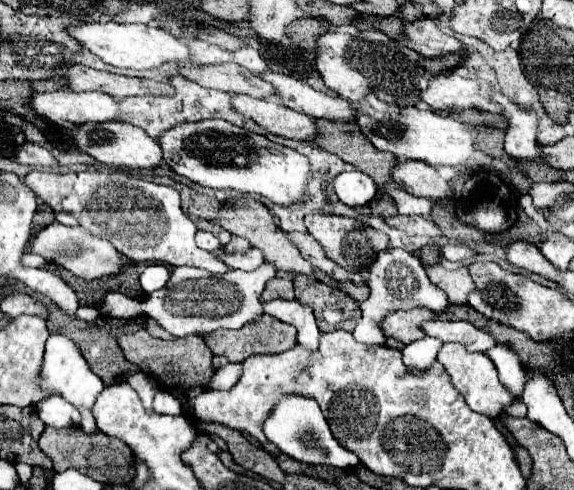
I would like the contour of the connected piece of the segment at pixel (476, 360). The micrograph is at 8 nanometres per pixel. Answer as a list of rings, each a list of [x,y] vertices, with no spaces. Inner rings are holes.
[[[442,344],[442,350],[438,352],[438,362],[444,366],[444,370],[448,372],[448,376],[452,378],[454,388],[460,390],[460,394],[464,396],[464,400],[468,402],[468,406],[474,412],[486,414],[490,418],[498,418],[498,414],[502,414],[502,408],[510,402],[514,402],[516,398],[500,384],[498,380],[498,372],[496,366],[492,364],[492,360],[486,354],[472,354],[468,352],[464,346],[458,344]]]

